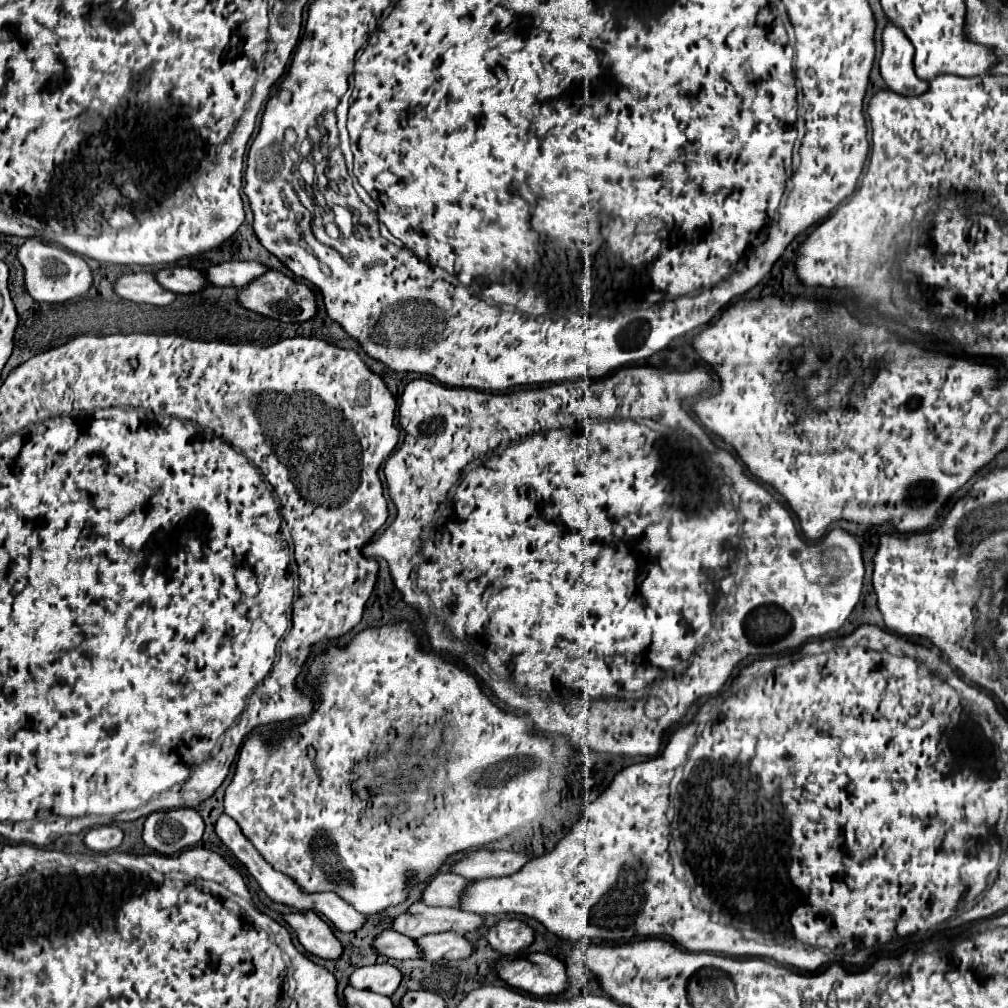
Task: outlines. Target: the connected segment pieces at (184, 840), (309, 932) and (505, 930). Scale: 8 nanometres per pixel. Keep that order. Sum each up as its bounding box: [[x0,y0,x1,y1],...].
[[143,808,203,854],[283,912,341,960],[485,920,533,956]]

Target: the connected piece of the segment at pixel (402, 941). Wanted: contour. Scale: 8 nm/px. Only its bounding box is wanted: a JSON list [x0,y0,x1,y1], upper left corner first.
[371,930,421,960]

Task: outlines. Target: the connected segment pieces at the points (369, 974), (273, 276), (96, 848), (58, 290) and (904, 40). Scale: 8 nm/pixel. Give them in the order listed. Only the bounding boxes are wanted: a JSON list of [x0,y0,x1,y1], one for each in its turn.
[[349,964,401,996],[237,270,317,322],[85,826,123,852],[17,238,93,302],[879,22,927,96]]

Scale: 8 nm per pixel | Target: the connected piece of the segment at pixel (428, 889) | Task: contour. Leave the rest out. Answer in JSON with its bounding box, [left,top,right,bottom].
[421,872,467,906]

